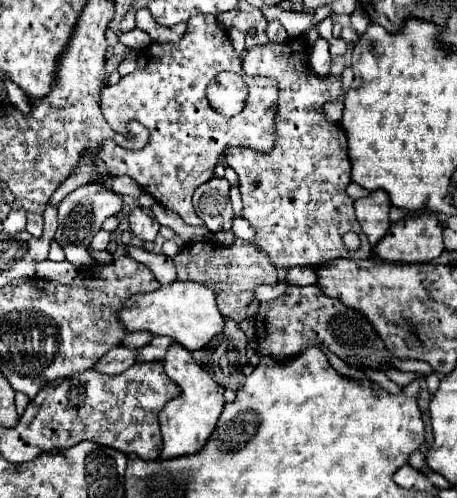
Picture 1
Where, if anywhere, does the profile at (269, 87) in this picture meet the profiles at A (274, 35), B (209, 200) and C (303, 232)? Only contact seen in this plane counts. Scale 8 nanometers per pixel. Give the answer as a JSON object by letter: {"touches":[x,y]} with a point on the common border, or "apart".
{"A":"apart","B":{"touches":[192,202]},"C":{"touches":[275,113]}}

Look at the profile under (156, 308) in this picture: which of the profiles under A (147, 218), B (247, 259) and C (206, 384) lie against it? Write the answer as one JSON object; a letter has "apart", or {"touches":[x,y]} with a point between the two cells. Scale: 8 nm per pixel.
{"A":"apart","B":{"touches":[207,288]},"C":{"touches":[183,346]}}

